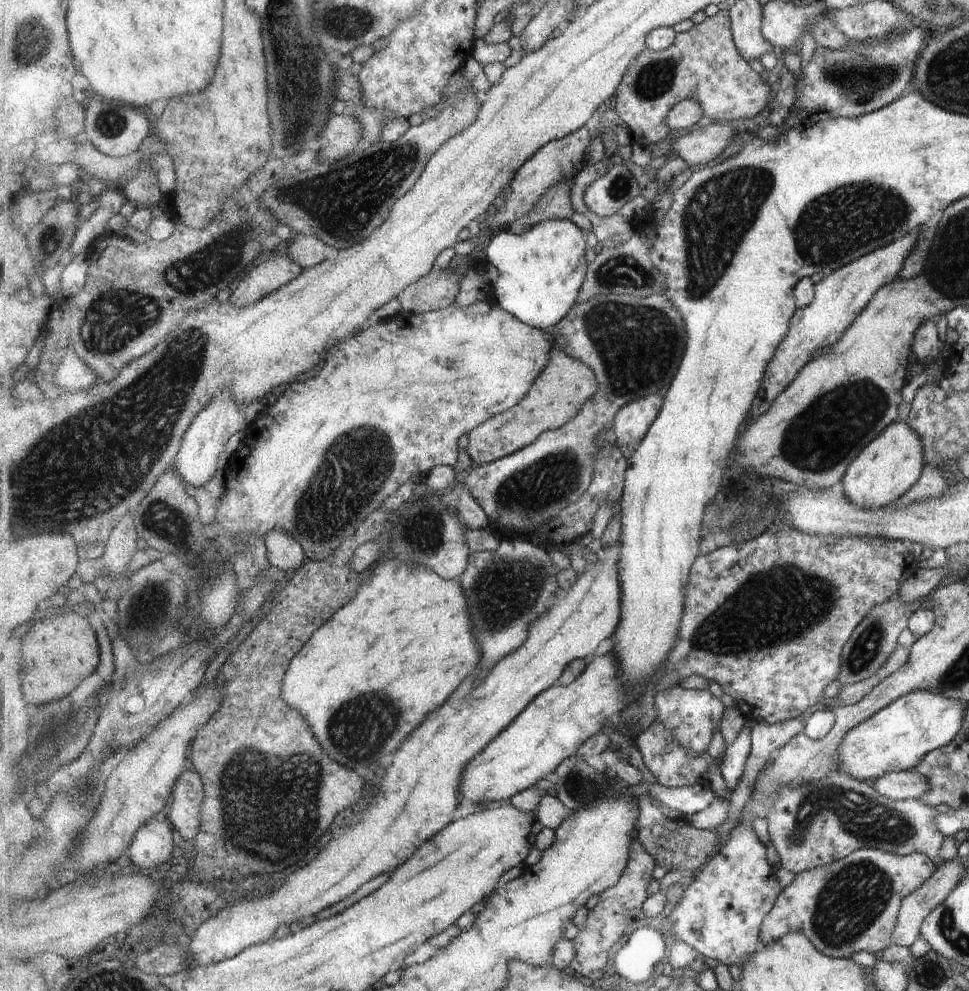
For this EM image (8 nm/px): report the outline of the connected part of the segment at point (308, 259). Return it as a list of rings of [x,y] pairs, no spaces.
[[[295,234],[289,248],[285,248],[285,251],[304,271],[319,266],[327,260],[325,256],[327,245],[319,237]]]

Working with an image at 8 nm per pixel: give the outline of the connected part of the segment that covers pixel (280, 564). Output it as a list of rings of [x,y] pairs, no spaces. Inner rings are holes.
[[[271,531],[266,535],[266,545],[271,566],[288,575],[297,572],[308,560],[303,547],[285,531]]]

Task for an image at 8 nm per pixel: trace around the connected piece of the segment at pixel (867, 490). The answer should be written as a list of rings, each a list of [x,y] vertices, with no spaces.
[[[895,420],[868,442],[845,469],[841,488],[845,498],[858,509],[886,507],[917,482],[923,466],[917,435],[904,422]]]

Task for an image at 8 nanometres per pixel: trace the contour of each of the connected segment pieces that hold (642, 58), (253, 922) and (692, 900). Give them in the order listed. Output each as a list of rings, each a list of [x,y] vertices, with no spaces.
[[[727,6],[713,17],[694,25],[684,33],[677,33],[676,41],[664,51],[652,51],[646,47],[635,62],[627,69],[622,83],[616,92],[615,110],[619,114],[619,122],[627,125],[633,137],[643,145],[659,144],[661,140],[671,137],[670,126],[666,123],[667,115],[671,109],[684,100],[698,100],[705,111],[706,122],[735,123],[747,120],[763,112],[763,108],[770,108],[771,102],[776,97],[771,97],[770,82],[765,84],[759,73],[755,72],[749,62],[741,56],[732,31],[732,16]]]
[[[620,540],[620,544],[615,547],[602,548],[597,553],[598,561],[587,563],[585,570],[578,575],[574,587],[570,591],[561,590],[557,594],[557,602],[548,614],[530,627],[530,638],[526,643],[496,665],[482,683],[472,684],[468,694],[460,696],[459,693],[459,696],[451,697],[431,714],[433,718],[428,716],[423,728],[403,746],[403,750],[397,752],[393,766],[387,770],[387,776],[383,778],[381,790],[375,794],[373,804],[363,812],[359,824],[351,826],[339,840],[333,840],[323,852],[323,856],[319,856],[311,866],[305,866],[295,876],[291,874],[288,879],[283,880],[284,885],[280,889],[272,890],[270,896],[262,896],[257,888],[255,896],[228,904],[217,916],[203,923],[190,938],[191,952],[195,954],[198,966],[214,965],[232,959],[248,948],[266,943],[271,936],[281,935],[281,924],[289,925],[309,916],[317,916],[322,910],[339,904],[371,878],[389,872],[391,868],[397,868],[399,862],[403,864],[411,854],[415,854],[415,850],[425,840],[431,840],[437,832],[451,824],[459,806],[458,790],[466,764],[483,752],[487,745],[513,723],[542,692],[557,685],[563,671],[574,660],[590,656],[603,640],[607,640],[615,632],[622,617],[622,584],[618,575],[621,545]]]
[[[749,822],[737,824],[729,840],[721,850],[706,864],[706,867],[684,889],[684,894],[677,906],[669,913],[665,923],[669,932],[679,941],[685,941],[707,958],[741,968],[756,953],[764,949],[760,928],[765,917],[773,910],[776,900],[782,893],[777,883],[778,866],[767,862],[767,848],[755,834],[755,828]]]

